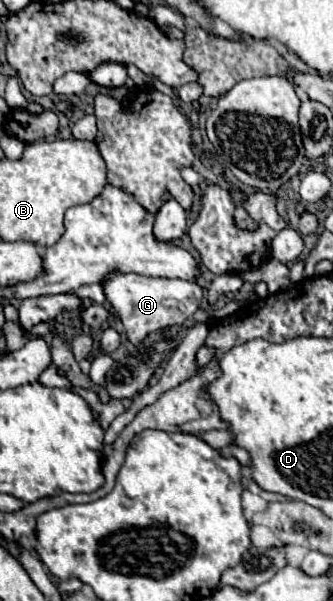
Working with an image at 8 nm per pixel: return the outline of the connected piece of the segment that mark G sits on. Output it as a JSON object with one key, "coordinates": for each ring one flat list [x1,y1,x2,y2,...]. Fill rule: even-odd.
{"coordinates":[[113,272,103,282,107,300,117,310,127,336,133,344,141,344,143,338,151,332,159,332,163,328,183,324,187,318,191,318,199,302,203,298,203,288,193,280,171,280,171,278,147,278,139,274,119,274]]}

